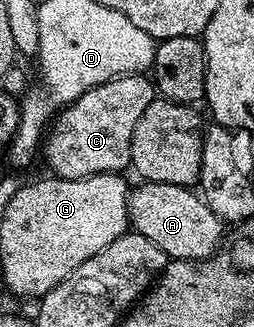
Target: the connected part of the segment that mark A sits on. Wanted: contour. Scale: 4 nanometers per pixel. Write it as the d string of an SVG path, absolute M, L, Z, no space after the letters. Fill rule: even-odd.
M142 181L133 186L130 189L130 223L133 232L152 239L170 259L198 261L210 257L223 244L224 222L193 188L185 185Z

